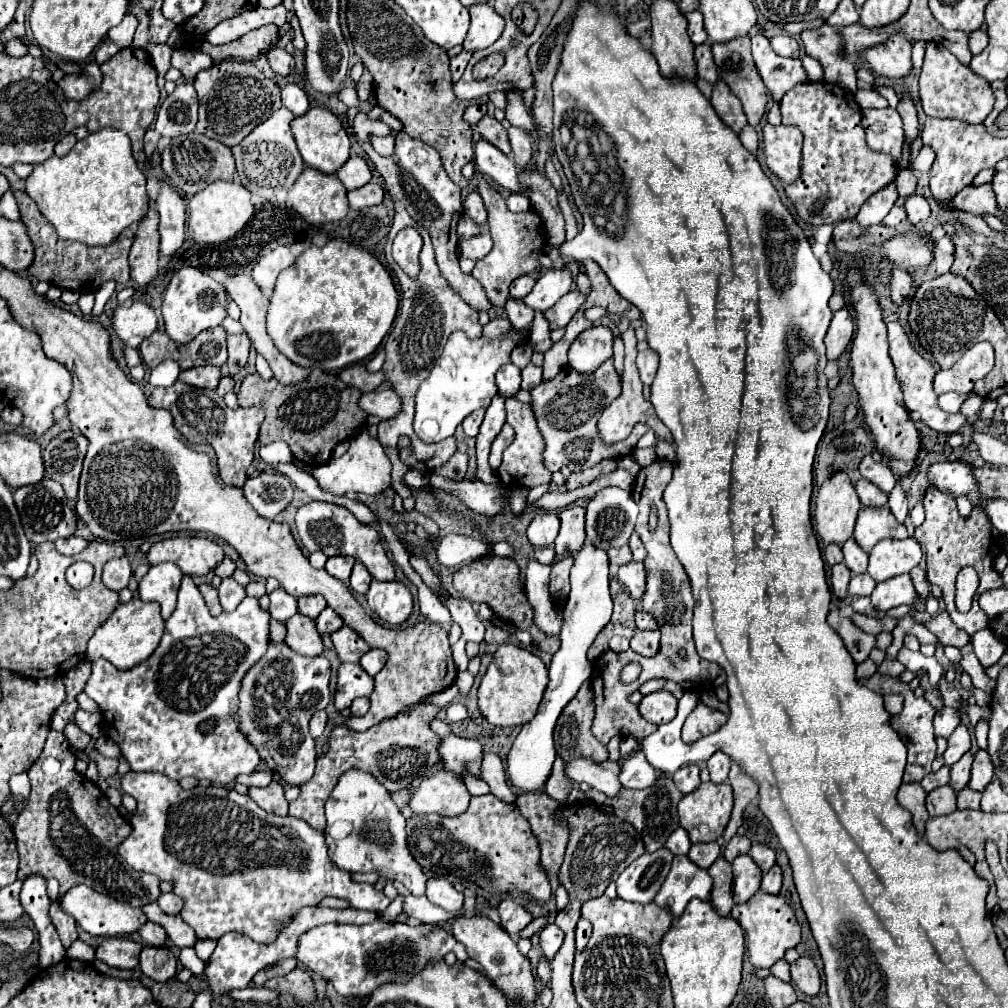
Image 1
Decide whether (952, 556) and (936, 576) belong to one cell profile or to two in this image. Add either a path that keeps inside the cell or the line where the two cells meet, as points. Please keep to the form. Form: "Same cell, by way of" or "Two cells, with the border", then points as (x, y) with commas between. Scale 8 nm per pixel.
Same cell, by way of (944, 577)

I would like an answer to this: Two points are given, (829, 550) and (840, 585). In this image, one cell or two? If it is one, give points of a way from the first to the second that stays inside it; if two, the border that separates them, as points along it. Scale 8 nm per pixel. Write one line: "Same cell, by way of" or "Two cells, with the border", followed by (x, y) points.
Two cells, with the border (829, 569), (831, 569), (834, 565), (843, 562)

